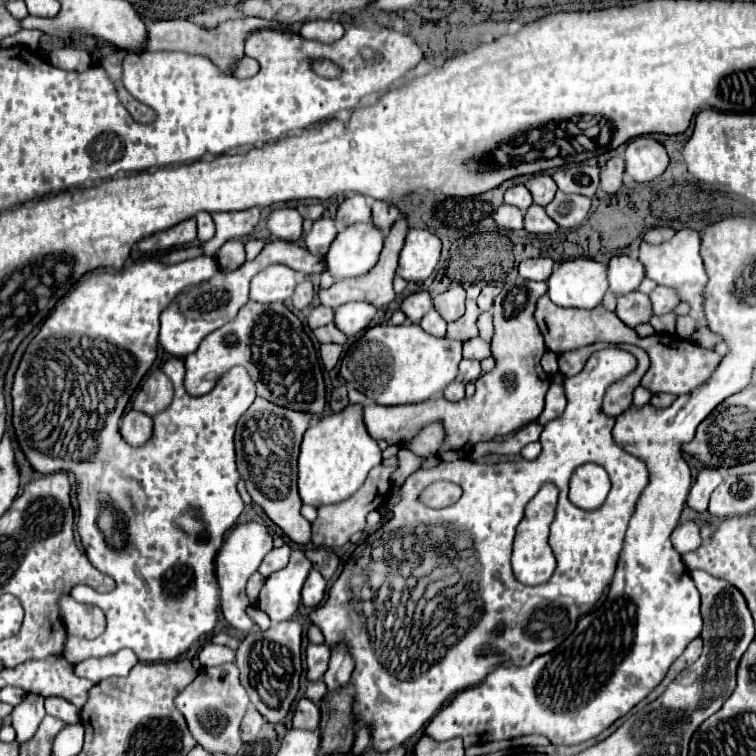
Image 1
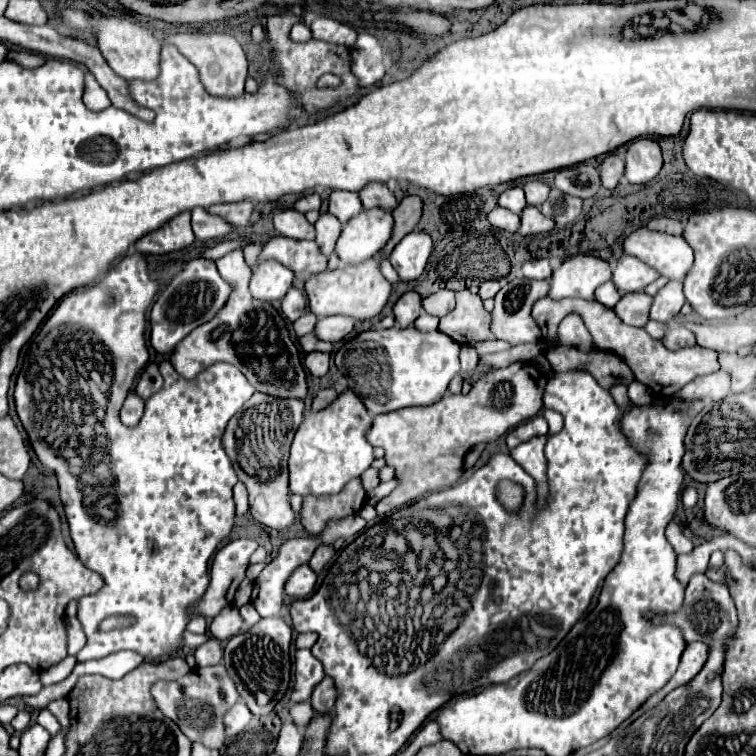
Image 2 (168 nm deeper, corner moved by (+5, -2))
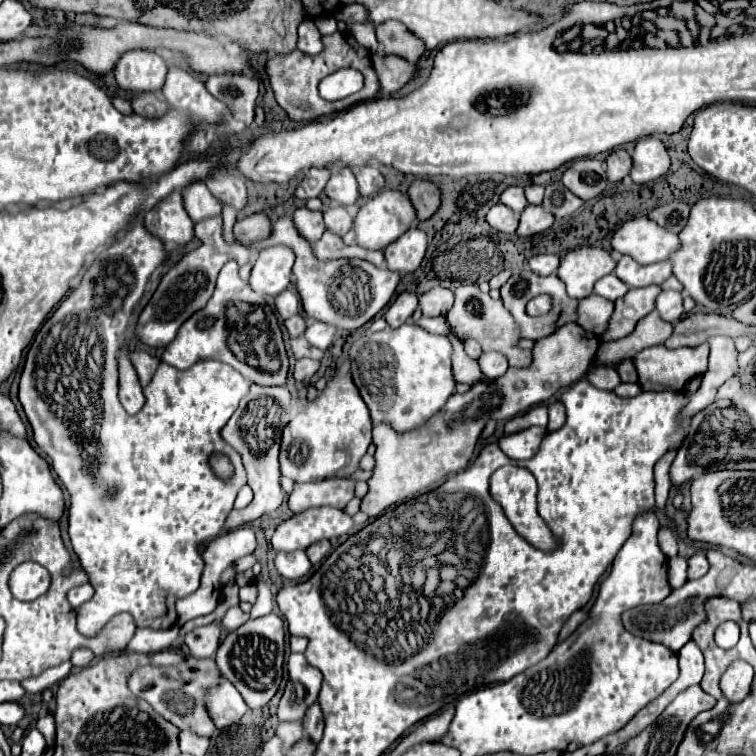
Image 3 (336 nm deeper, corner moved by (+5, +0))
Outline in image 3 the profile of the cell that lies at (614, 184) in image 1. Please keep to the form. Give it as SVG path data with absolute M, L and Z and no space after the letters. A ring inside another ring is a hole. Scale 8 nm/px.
M615 149L607 157L607 179L617 183L631 171L631 157L625 149Z

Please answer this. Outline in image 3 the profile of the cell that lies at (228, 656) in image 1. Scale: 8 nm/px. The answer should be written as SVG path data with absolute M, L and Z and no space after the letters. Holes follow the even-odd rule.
M211 623L211 625L197 627L191 633L187 633L185 643L189 645L193 657L207 659L207 657L215 657L217 649L219 649L219 635L221 635L219 625Z

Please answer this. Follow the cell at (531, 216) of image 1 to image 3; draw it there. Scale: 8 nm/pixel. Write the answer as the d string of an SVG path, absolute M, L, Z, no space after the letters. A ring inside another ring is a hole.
M527 205L525 211L521 213L517 235L521 235L521 237L537 235L537 233L549 229L551 225L553 225L553 215L551 213L547 213L541 205Z

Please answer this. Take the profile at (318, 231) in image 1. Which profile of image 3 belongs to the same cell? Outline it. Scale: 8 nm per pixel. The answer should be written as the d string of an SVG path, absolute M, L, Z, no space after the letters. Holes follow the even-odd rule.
M329 207L323 213L323 217L325 217L325 227L337 237L343 237L353 225L351 213L347 209L341 209L341 207Z

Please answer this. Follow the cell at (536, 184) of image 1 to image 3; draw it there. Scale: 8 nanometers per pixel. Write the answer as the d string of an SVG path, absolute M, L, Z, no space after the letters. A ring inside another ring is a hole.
M527 185L527 187L525 187L525 197L527 197L527 201L529 201L531 205L541 205L543 193L545 193L545 189L543 189L541 185Z

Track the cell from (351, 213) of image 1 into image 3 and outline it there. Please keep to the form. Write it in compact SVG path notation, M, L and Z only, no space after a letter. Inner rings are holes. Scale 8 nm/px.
M345 169L345 171L337 173L337 175L331 175L331 179L327 181L325 193L335 205L341 205L345 209L351 209L359 199L357 181L355 181L355 177L353 177L353 173L349 169Z

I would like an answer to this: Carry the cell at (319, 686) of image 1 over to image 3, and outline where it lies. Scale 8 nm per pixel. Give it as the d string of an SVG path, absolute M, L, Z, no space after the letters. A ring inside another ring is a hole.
M285 721L285 723L279 723L279 727L277 727L277 735L283 739L285 749L289 749L295 741L303 739L305 737L303 733L305 731L303 731L301 721Z

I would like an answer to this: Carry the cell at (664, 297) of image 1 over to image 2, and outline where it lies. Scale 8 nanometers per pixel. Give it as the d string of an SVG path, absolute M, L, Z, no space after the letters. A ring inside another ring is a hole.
M669 281L655 295L655 301L651 305L651 319L667 323L667 321L671 321L673 317L679 315L683 303L685 303L685 295L683 295L681 281Z

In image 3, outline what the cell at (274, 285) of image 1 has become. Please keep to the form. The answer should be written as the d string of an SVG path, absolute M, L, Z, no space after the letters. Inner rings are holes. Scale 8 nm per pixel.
M285 245L263 249L257 255L257 261L249 277L251 289L255 293L277 297L291 281L293 261L295 261L295 255Z

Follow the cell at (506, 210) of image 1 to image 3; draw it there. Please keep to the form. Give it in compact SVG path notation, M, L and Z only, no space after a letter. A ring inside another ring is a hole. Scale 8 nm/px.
M497 203L489 209L487 213L487 223L501 231L501 233L515 233L517 223L519 223L519 215L515 211L511 211L509 207L505 207L503 203Z

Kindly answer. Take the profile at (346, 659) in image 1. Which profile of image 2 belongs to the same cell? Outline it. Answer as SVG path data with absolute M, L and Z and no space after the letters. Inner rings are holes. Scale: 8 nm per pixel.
M325 677L311 695L311 707L319 715L329 715L329 713L333 713L333 705L335 705L335 687L333 687L331 679Z

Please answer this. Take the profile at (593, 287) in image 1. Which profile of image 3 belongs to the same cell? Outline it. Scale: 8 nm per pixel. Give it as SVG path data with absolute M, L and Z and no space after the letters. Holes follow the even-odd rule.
M577 247L569 251L559 265L559 279L567 285L567 295L583 299L593 293L593 285L615 269L615 259L599 247Z

